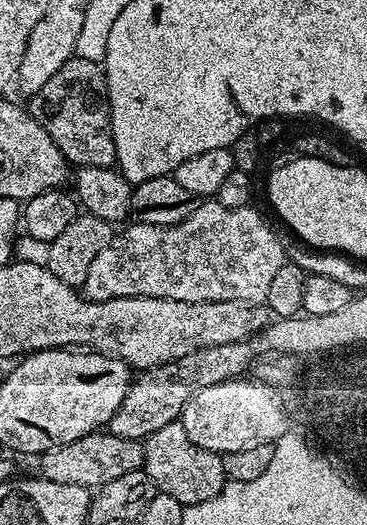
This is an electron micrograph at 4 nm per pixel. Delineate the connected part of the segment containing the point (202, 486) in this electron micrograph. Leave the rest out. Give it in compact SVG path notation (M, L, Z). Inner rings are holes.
M177 420L166 424L166 428L158 428L158 432L143 439L144 465L142 469L156 482L156 489L166 496L174 496L174 500L186 506L193 506L202 500L210 500L218 496L226 485L224 459L221 455L200 448L190 440L183 421Z

